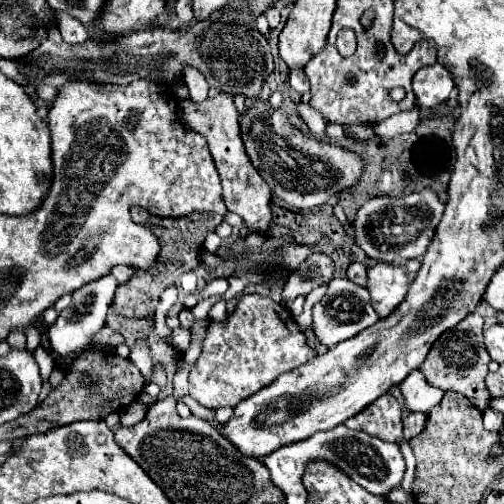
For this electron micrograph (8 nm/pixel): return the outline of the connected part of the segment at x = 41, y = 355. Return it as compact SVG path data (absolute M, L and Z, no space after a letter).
M39 345L39 347L35 349L35 359L37 359L39 367L41 367L41 377L49 377L51 371L53 371L53 365L55 365L53 355L51 355L43 345Z

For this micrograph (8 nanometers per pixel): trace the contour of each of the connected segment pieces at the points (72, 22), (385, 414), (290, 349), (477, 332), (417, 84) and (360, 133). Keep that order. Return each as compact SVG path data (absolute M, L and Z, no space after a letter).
M63 11L55 13L55 25L57 25L63 41L67 41L71 45L77 45L77 43L89 39L87 27L83 27L83 23L79 23L79 19L75 19Z
M381 395L371 403L371 407L365 407L359 415L353 415L347 419L349 429L371 433L383 441L397 441L403 437L403 425L401 425L401 409L393 395Z
M243 295L227 323L211 323L203 351L189 373L189 395L203 407L235 407L241 399L273 383L279 375L315 357L305 333L293 321L289 309L261 295Z
M473 311L467 315L467 319L459 325L455 325L451 331L445 331L437 341L435 347L431 347L427 359L423 361L421 373L425 379L443 389L443 391L455 391L465 395L471 403L487 403L491 399L487 387L485 387L485 377L487 377L487 363L491 357L485 351L483 345L483 317Z
M439 63L431 67L423 67L419 73L415 73L413 91L417 95L417 103L423 107L433 107L447 101L453 89L455 89L455 83L451 73Z
M357 125L357 127L343 127L343 129L349 137L355 137L355 139L369 139L375 135L371 125Z

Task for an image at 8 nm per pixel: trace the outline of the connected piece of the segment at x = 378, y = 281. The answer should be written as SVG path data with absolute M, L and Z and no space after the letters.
M377 263L369 267L369 281L365 287L371 293L373 309L381 317L387 317L405 299L409 285L411 285L411 277L401 267Z

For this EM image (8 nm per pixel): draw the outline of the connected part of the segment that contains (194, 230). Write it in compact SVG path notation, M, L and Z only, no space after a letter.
M133 207L131 219L139 225L147 225L157 235L157 239L161 243L161 251L159 251L159 259L155 261L155 267L149 267L147 271L139 271L137 267L133 267L133 271L135 271L133 277L127 283L121 283L115 291L113 309L115 309L115 313L125 315L125 317L151 317L151 315L155 315L161 293L169 285L177 283L177 279L183 273L193 269L193 265L197 263L197 249L203 245L205 235L221 223L221 215L215 215L211 211L201 211L201 213L193 211L191 215L163 219L141 207Z

